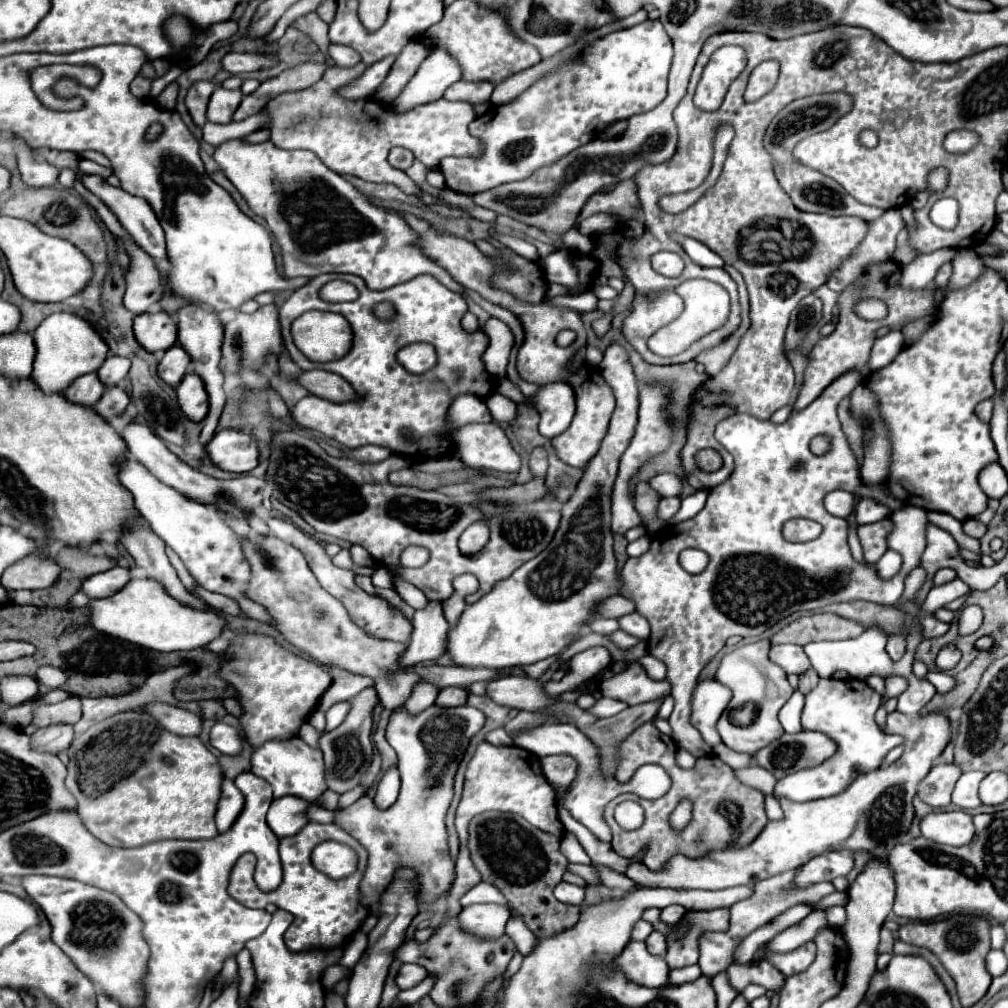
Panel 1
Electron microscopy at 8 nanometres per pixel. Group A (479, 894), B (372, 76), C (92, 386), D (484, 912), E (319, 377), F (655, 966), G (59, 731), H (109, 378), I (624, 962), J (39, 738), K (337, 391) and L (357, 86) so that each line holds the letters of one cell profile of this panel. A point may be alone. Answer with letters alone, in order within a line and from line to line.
A
B L
C
D
E K
F I
G J
H

